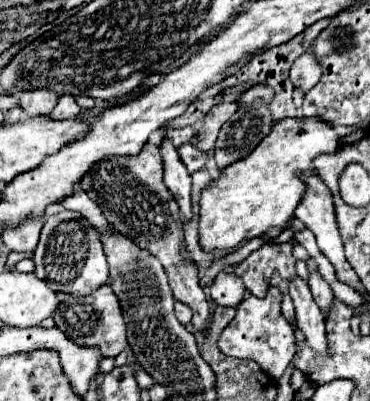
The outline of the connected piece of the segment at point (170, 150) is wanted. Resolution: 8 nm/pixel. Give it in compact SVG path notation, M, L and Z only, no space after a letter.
M165 140L161 144L161 154L163 154L163 164L165 164L165 184L171 190L171 194L175 196L175 200L185 216L185 224L189 224L189 220L191 220L191 176L189 176L187 168L183 166L183 162L171 142Z

